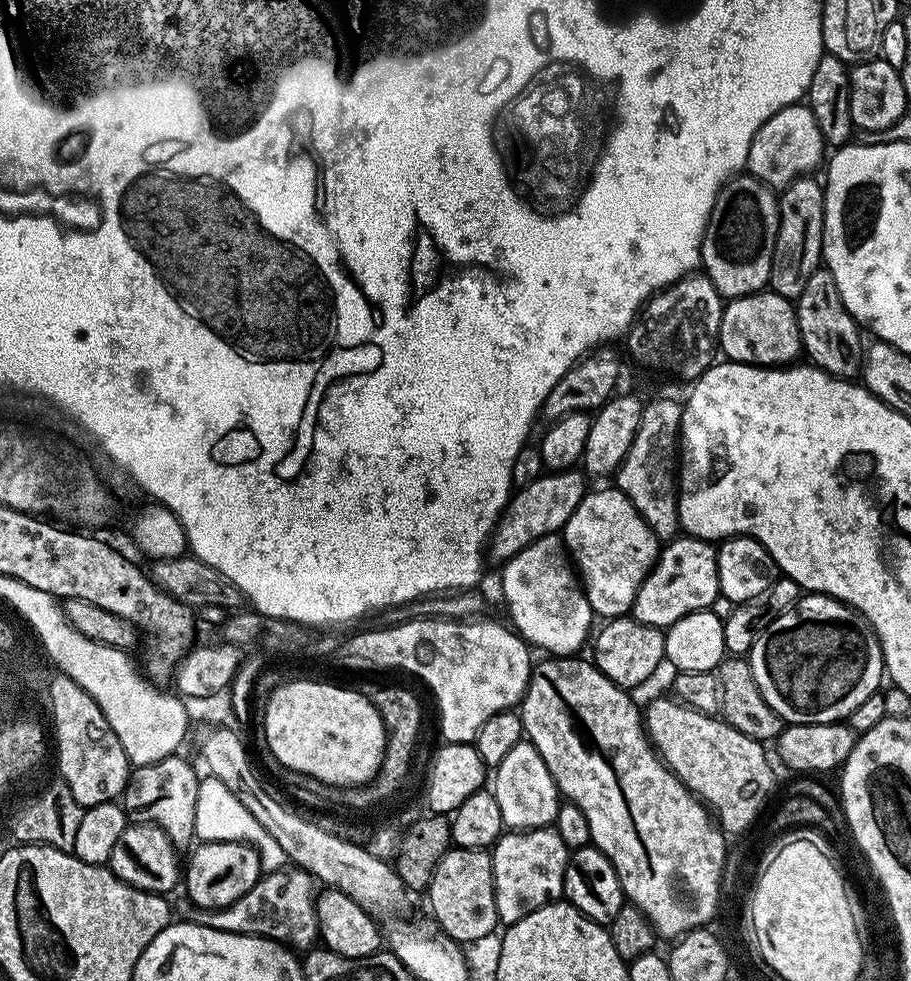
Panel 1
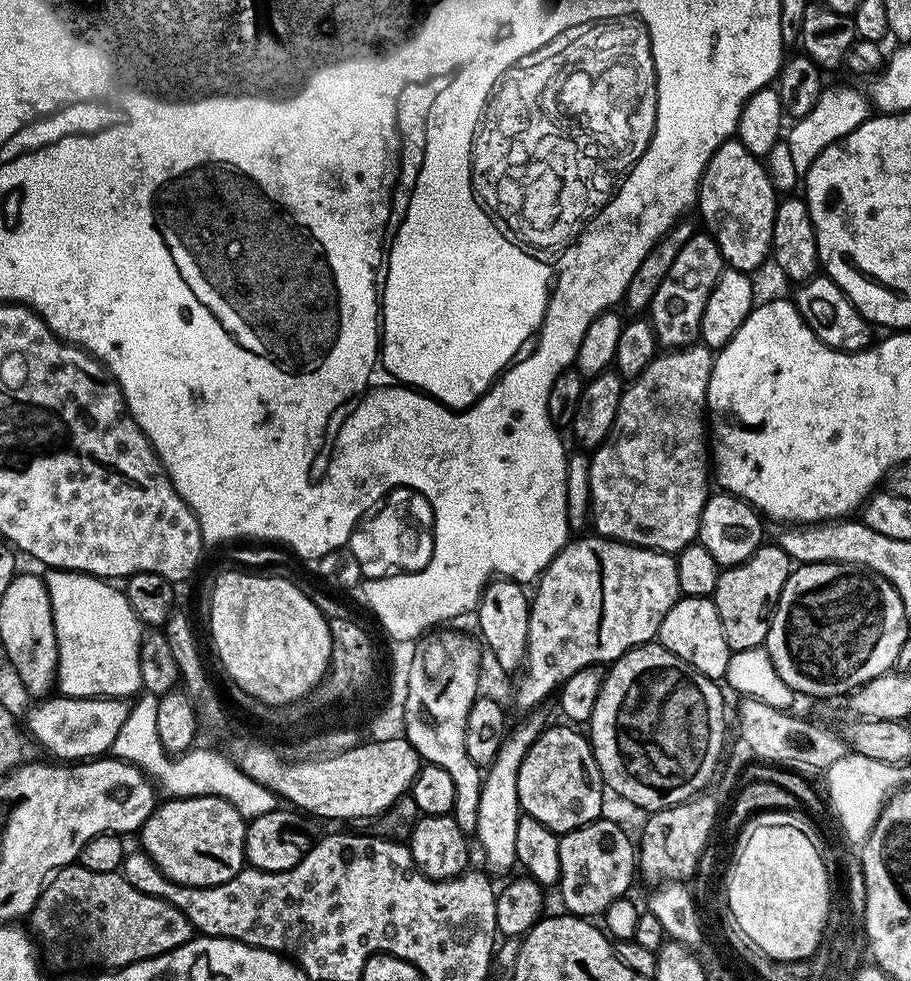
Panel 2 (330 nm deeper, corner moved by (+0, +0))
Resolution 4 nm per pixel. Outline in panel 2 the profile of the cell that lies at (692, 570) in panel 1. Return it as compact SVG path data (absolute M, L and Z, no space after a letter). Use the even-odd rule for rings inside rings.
M589 534L585 540L575 540L573 539L565 544L564 549L540 573L538 583L535 585L535 587L537 586L536 596L534 592L530 600L528 610L528 645L526 646L522 671L518 676L520 685L516 688L516 704L522 708L521 710L536 708L543 700L549 699L559 689L560 685L566 682L566 678L570 678L570 674L578 674L578 670L582 670L591 664L611 665L612 661L629 652L631 648L636 648L639 644L655 641L662 626L662 618L666 618L670 606L674 606L676 601L681 599L682 596L678 570L676 569L677 557L675 555L666 552L653 552L651 548L634 548L630 544L622 544L618 540L610 540L595 534Z

